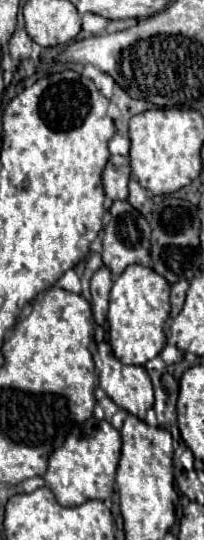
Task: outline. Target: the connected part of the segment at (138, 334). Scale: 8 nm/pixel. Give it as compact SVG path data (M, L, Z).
M129 265L113 283L109 295L109 341L115 357L125 365L145 365L157 357L167 343L167 319L171 285L163 275L145 265Z

